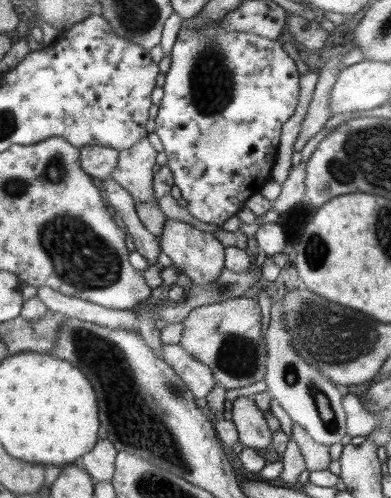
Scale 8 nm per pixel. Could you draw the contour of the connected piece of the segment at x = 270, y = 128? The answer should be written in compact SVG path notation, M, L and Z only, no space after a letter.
M219 21L209 23L200 31L180 30L171 55L155 133L164 146L164 154L168 157L166 165L172 172L174 184L181 190L184 207L206 224L222 225L271 178L282 127L298 104L301 74L279 40L224 31Z

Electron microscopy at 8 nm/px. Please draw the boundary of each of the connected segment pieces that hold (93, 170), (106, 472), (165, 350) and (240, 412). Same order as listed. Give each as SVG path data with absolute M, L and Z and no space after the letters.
M100 145L84 146L80 149L79 164L86 174L100 180L112 177L117 164L119 150Z
M99 439L90 452L81 456L84 470L93 481L110 482L115 473L116 455L114 446L108 440Z
M162 344L162 358L182 378L195 399L206 397L217 386L210 368L194 359L180 344Z
M242 396L232 403L233 408L228 417L236 426L239 442L258 450L266 450L268 446L272 446L273 433L252 398Z

